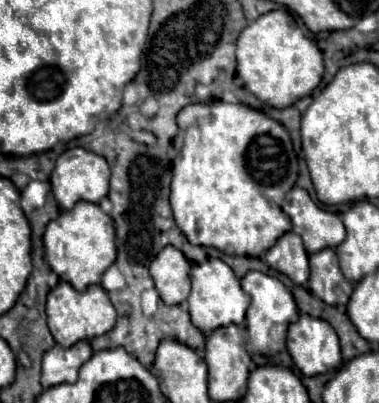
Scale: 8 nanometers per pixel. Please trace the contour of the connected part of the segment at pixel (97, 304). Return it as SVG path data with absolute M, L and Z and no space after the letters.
M60 282L48 294L46 314L48 314L48 328L54 340L64 348L70 348L78 340L92 340L96 336L102 336L116 324L116 310L104 288L98 284L90 286L86 292L78 292L68 282Z

